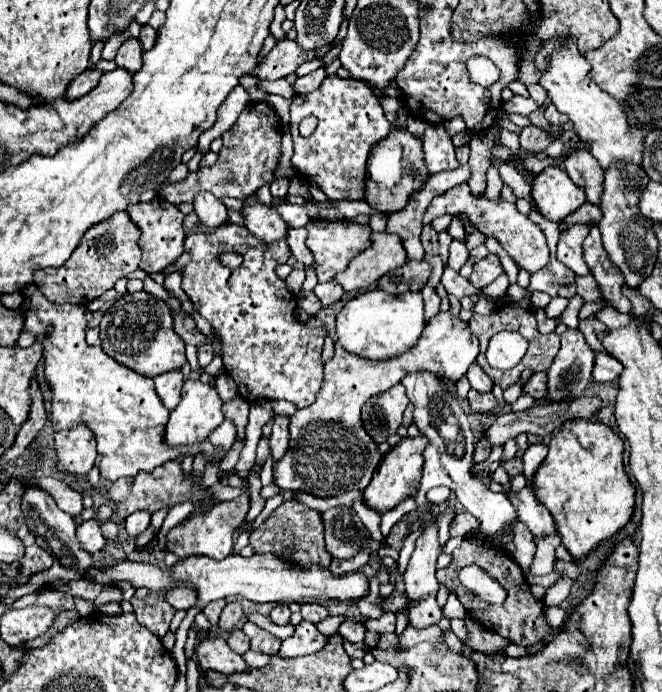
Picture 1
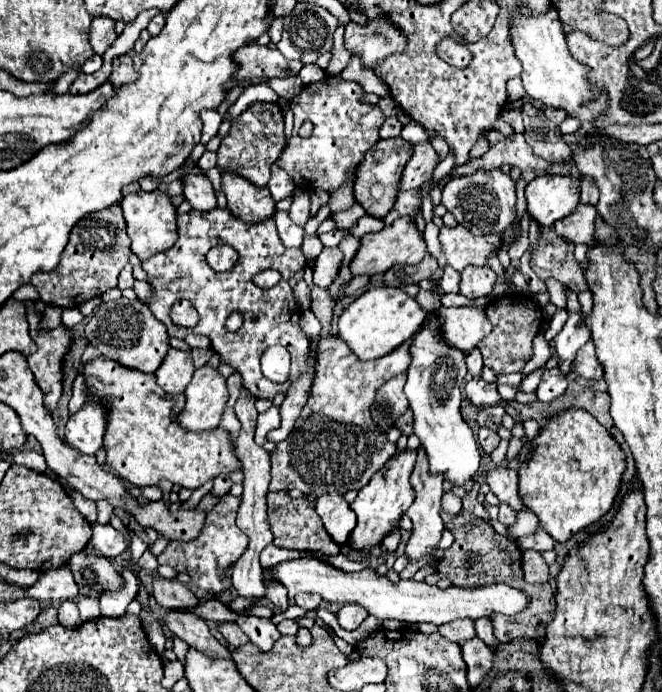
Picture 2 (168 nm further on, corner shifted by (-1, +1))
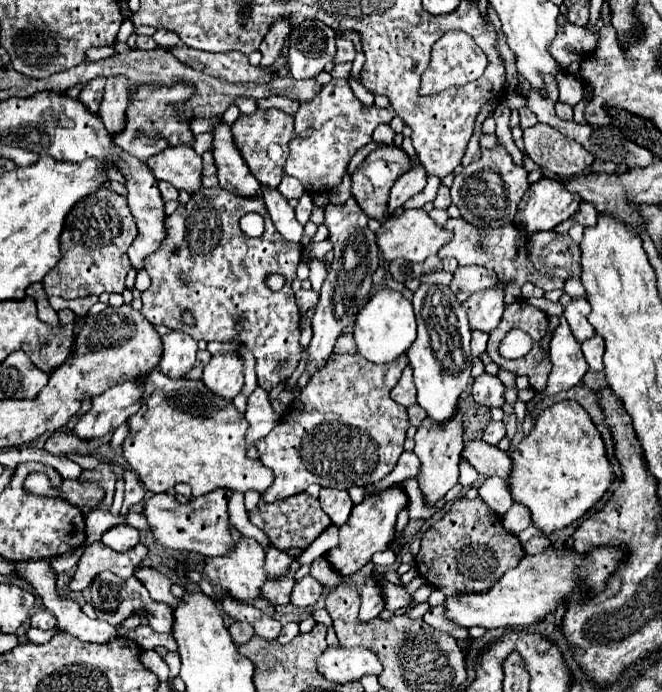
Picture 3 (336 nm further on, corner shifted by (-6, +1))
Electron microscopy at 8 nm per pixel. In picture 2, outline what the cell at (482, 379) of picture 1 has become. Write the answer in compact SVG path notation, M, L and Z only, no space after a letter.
M474 347L474 351L470 351L470 355L466 355L466 365L468 365L468 371L474 377L480 377L480 371L482 371L484 363L482 363L482 355L480 355L478 347Z

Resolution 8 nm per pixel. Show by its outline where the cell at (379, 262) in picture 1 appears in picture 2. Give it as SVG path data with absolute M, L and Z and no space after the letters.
M398 217L390 227L384 227L378 233L366 233L362 235L362 245L350 265L354 275L376 275L388 271L392 265L398 263L408 263L408 265L418 265L426 257L426 243L422 237L422 231L414 223L414 219Z

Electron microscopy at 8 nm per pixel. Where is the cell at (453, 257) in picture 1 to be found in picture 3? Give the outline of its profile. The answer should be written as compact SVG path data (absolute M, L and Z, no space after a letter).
M461 217L459 219L449 219L445 223L445 229L453 233L453 239L449 243L445 243L439 249L439 257L453 257L459 261L459 265L483 265L491 271L497 273L499 277L499 285L505 291L505 303L513 303L521 299L521 287L523 283L531 281L537 287L541 287L543 291L553 291L553 289L563 289L565 281L559 277L547 277L547 275L539 275L533 267L531 261L527 259L527 239L519 235L515 225L505 225L499 229L477 229L471 227L469 223L465 223Z

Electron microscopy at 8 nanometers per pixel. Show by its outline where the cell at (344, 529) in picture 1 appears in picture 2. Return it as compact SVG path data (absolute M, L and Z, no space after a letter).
M332 493L332 495L320 495L314 503L316 503L316 513L320 515L330 537L336 543L344 545L356 523L356 515L346 503L346 499L338 493Z

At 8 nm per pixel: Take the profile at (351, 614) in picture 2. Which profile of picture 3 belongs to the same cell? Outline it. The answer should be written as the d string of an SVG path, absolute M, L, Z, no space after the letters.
M367 583L361 589L361 609L359 609L359 619L361 621L371 621L375 619L379 613L383 611L383 601L379 599L379 591L375 591L375 587L371 587L371 583Z

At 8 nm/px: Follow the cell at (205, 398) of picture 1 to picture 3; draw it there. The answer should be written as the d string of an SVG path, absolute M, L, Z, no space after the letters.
M217 353L211 357L201 377L215 395L231 401L243 387L243 361L237 353Z

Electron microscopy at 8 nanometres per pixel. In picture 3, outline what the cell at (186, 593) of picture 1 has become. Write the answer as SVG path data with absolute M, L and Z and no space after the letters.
M141 567L135 571L135 577L147 587L153 601L161 601L161 603L169 605L171 609L175 609L181 603L181 599L171 593L171 579L167 575L159 573L151 567Z

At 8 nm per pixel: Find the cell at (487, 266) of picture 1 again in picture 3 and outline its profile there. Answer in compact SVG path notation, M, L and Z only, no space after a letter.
M469 265L469 267L457 267L451 291L455 293L457 301L467 301L473 293L485 291L497 283L497 275L491 269L485 269L481 265Z

